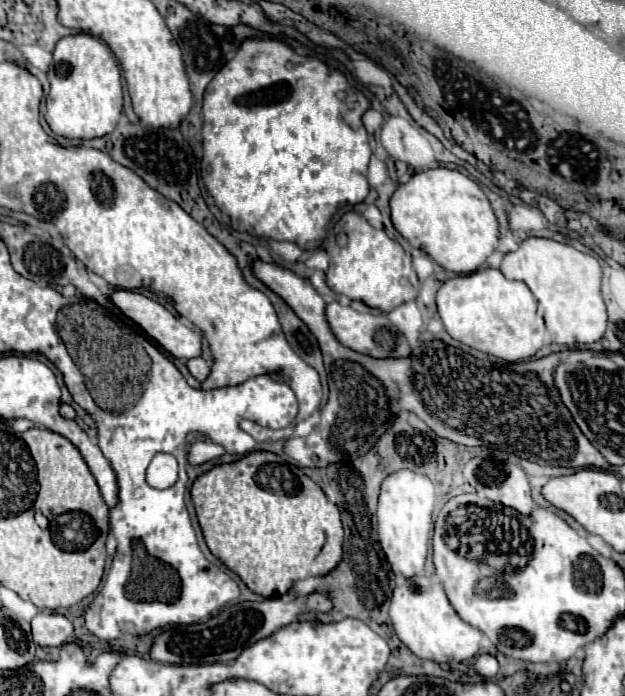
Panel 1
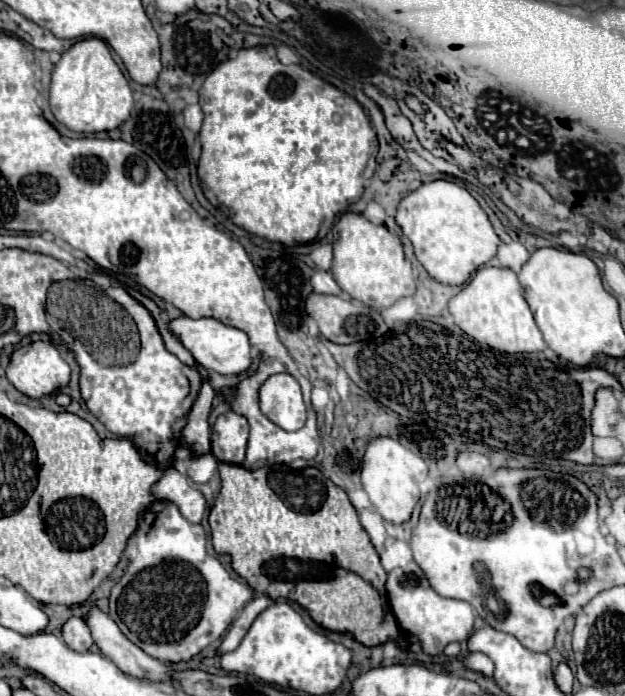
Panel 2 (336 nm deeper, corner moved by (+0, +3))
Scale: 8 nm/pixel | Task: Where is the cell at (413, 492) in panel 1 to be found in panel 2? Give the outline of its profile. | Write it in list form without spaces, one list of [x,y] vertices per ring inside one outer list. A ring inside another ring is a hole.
[[[375,438],[365,452],[361,482],[363,490],[367,492],[371,504],[381,512],[387,522],[403,524],[411,518],[413,508],[421,498],[421,482],[427,478],[427,464],[421,456],[413,454],[397,440],[391,438]]]

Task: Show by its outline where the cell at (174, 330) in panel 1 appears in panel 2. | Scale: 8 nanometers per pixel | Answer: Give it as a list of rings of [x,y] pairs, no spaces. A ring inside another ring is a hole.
[[[179,316],[169,322],[169,330],[173,330],[177,338],[181,338],[181,344],[191,352],[197,364],[201,364],[207,370],[213,370],[217,374],[241,374],[251,366],[251,356],[249,356],[251,346],[247,334],[233,326],[225,326],[215,318],[193,320],[187,316]]]

